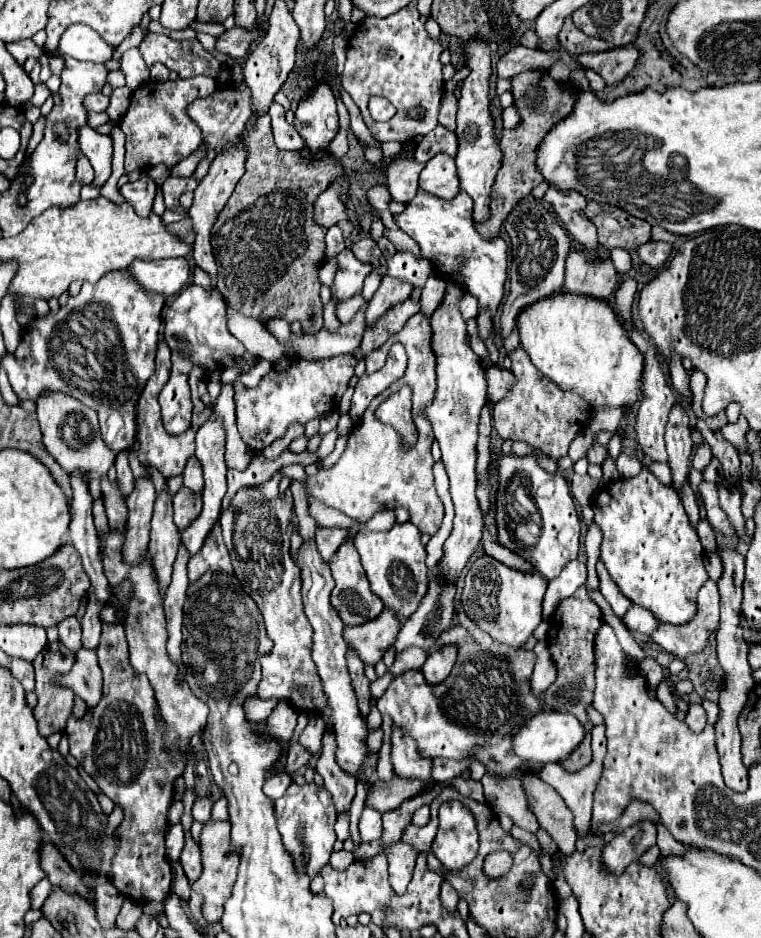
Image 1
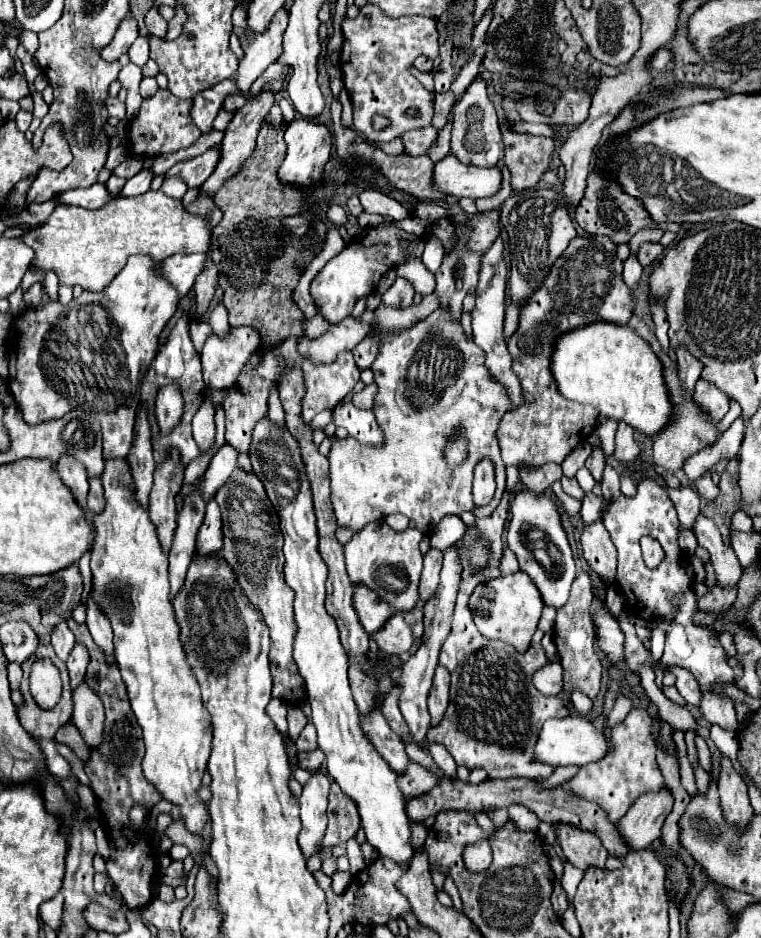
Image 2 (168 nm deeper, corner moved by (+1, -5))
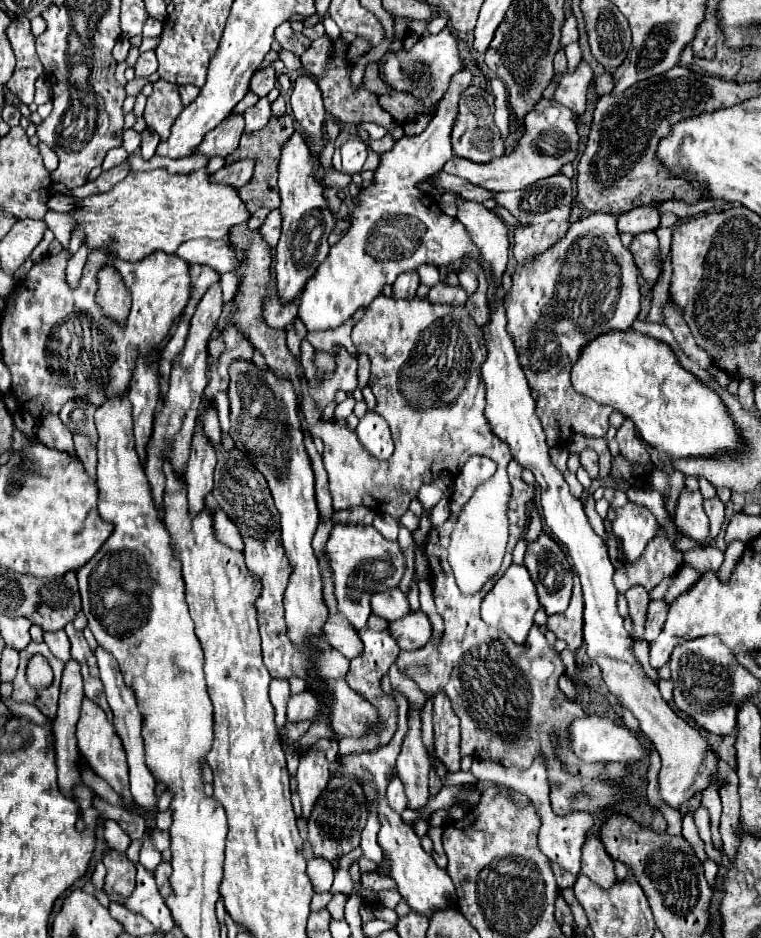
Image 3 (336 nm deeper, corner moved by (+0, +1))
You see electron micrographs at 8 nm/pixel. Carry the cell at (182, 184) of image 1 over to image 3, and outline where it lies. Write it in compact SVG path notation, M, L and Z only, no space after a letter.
M231 113L223 125L217 125L213 131L209 131L203 139L203 143L199 145L199 149L195 151L197 155L207 155L207 157L227 157L231 155L237 145L239 145L239 137L245 131L245 119L243 113Z

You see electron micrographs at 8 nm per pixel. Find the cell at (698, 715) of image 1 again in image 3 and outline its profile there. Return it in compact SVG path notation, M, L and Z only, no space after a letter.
M709 785L707 793L705 793L703 799L701 799L701 805L709 811L709 821L711 821L711 841L713 841L713 847L715 847L717 851L721 851L721 847L723 847L723 841L721 841L721 835L719 835L721 799L719 799L717 785Z

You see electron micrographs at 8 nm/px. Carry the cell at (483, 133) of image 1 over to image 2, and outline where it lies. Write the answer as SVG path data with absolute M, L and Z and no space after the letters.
M478 75L462 95L462 99L454 107L452 115L452 149L450 153L462 161L464 165L474 167L496 167L496 163L504 157L504 145L500 139L500 125L494 111L494 105L488 99L486 81Z

